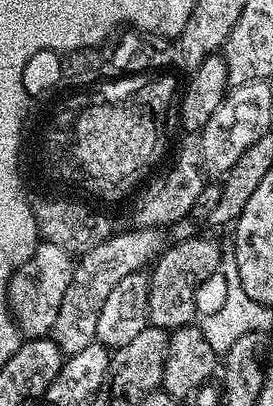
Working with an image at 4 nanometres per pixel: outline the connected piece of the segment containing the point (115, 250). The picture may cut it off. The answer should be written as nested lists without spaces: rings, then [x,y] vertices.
[[[128,228],[122,234],[114,233],[105,242],[91,248],[87,253],[76,259],[73,267],[73,279],[67,284],[67,292],[63,295],[63,304],[59,304],[59,316],[55,316],[55,324],[51,331],[53,343],[61,349],[62,355],[68,356],[75,352],[83,352],[95,341],[95,323],[99,320],[99,312],[103,309],[103,300],[107,300],[111,288],[123,280],[123,276],[144,271],[160,255],[163,249],[162,231],[157,228]]]

